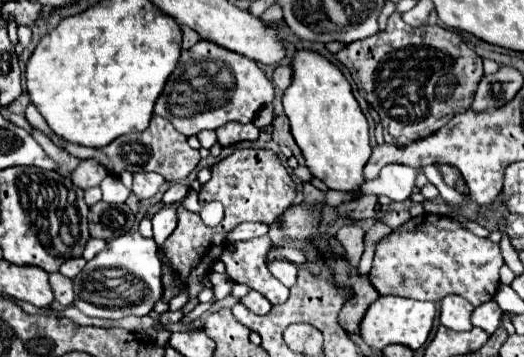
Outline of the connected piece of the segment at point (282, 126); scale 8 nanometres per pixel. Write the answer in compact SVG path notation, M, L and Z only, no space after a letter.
M278 115L278 117L274 117L272 127L274 127L274 133L272 133L274 141L276 141L278 145L286 145L286 147L290 147L290 149L294 151L294 157L302 163L302 161L304 161L304 155L302 155L300 147L296 145L296 141L294 141L294 137L292 137L292 133L290 133L288 117L286 117L286 115Z

